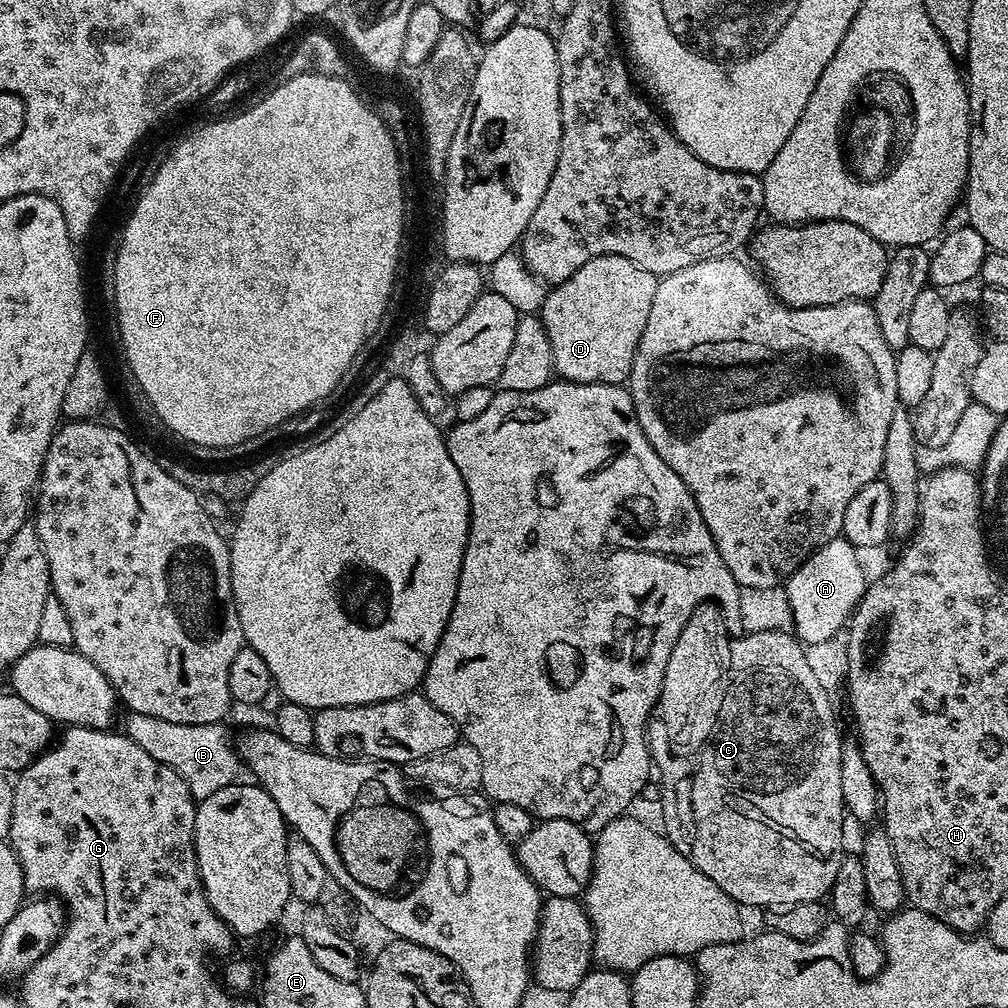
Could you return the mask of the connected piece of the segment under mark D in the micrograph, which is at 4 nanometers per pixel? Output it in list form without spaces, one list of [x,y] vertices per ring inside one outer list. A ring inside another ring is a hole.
[[[596,256],[590,262],[586,262],[586,266],[574,270],[574,274],[570,274],[570,278],[566,278],[562,283],[555,285],[547,293],[544,304],[541,305],[538,311],[540,321],[543,322],[546,334],[550,338],[552,367],[555,375],[559,379],[569,380],[575,384],[624,384],[632,372],[634,354],[638,350],[642,332],[646,330],[646,320],[650,318],[650,306],[654,306],[654,290],[656,289],[657,283],[658,278],[653,272],[650,270],[642,270],[642,266],[630,262],[630,258],[622,258],[621,256]]]

